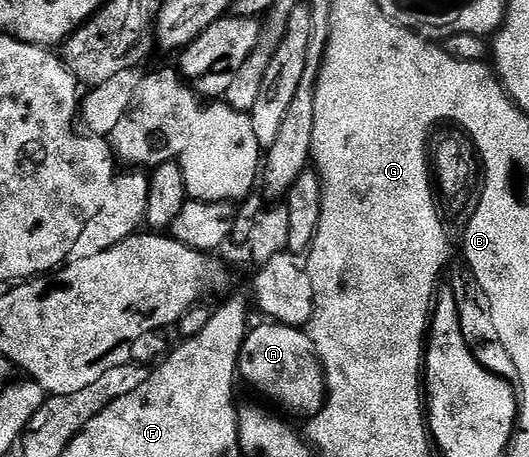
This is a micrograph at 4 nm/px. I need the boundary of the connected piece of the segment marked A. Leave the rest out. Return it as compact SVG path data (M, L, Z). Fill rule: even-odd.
M264 322L248 333L239 353L238 375L257 392L289 410L305 417L316 414L326 398L323 366L310 338L298 327Z

